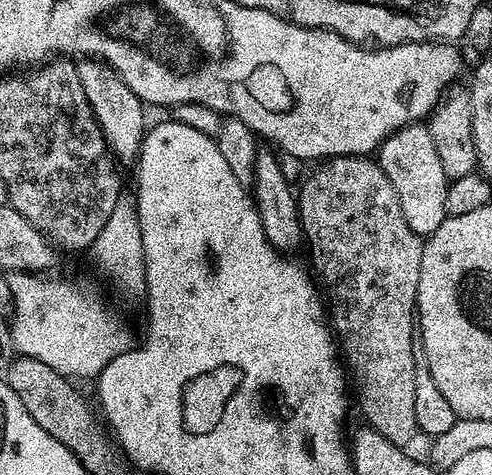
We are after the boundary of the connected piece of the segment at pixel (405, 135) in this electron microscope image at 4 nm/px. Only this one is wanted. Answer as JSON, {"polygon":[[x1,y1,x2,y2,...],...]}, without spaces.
{"polygon":[[420,122,399,128,393,136,387,136,381,142,378,163,398,193,398,203,402,205,406,226,410,226,410,230,422,238,438,230,438,226,442,226,448,217,446,194,450,181,446,170,442,170,442,162,438,159,434,138,430,138,430,130]]}

